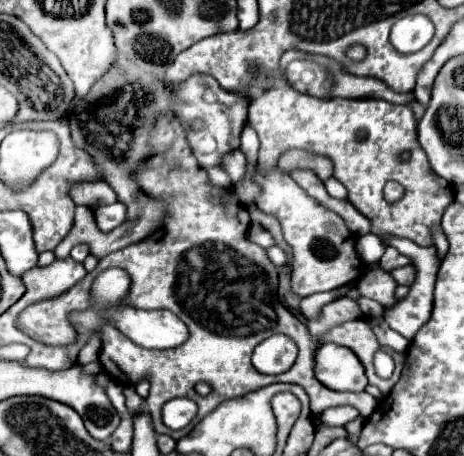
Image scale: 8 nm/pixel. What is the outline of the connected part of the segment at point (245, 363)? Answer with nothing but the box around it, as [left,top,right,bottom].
[18,114,404,440]

